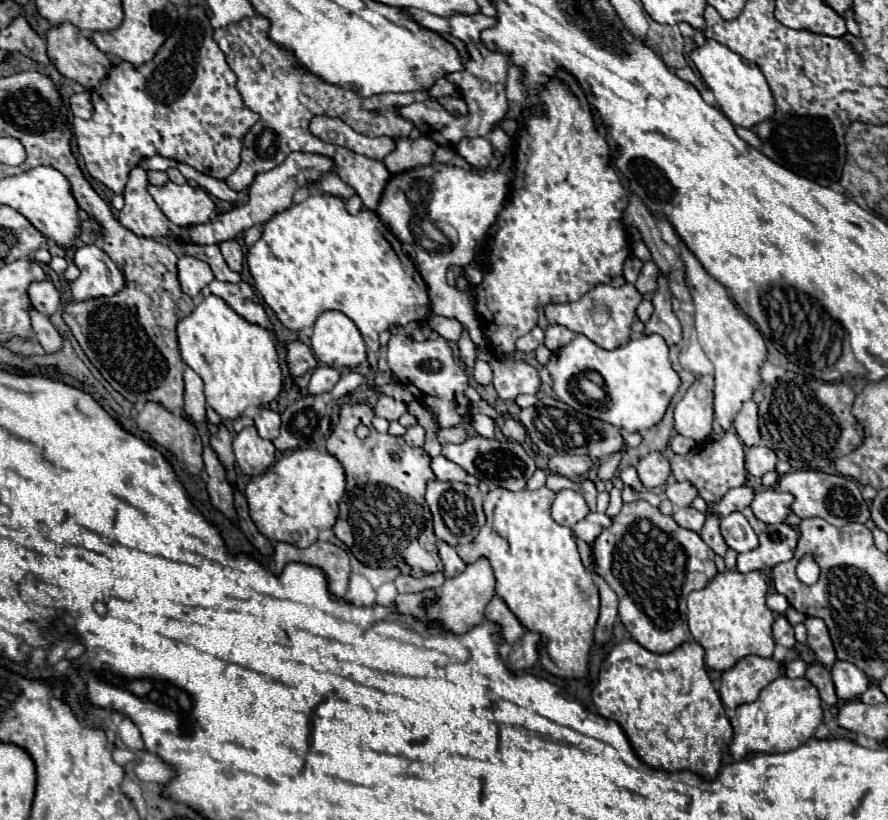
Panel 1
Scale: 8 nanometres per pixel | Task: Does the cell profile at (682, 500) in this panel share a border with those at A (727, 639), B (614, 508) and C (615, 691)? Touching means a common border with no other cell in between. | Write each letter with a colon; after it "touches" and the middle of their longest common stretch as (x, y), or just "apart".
A: apart
B: apart
C: apart

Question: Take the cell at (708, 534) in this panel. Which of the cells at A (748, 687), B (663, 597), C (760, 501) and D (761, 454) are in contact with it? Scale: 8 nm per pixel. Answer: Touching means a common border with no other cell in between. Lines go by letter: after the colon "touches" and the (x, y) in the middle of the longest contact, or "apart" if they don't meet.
A: apart
B: touches (706, 544)
C: apart
D: apart

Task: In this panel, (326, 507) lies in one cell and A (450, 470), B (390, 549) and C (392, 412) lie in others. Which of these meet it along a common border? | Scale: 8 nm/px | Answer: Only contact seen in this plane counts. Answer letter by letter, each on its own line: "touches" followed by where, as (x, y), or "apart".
A: apart
B: touches (345, 483)
C: apart

